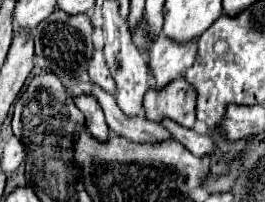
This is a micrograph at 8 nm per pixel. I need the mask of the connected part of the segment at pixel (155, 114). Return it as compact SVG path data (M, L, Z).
M184 78L172 82L172 86L166 86L162 94L150 88L144 96L144 116L152 122L168 118L184 128L194 128L194 90L186 86Z

